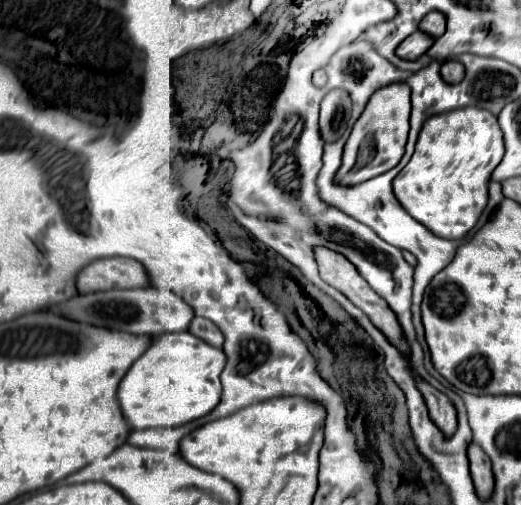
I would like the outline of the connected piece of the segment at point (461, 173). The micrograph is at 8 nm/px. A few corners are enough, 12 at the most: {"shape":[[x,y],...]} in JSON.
{"shape":[[481,108],[431,116],[395,198],[459,240],[505,154]]}

